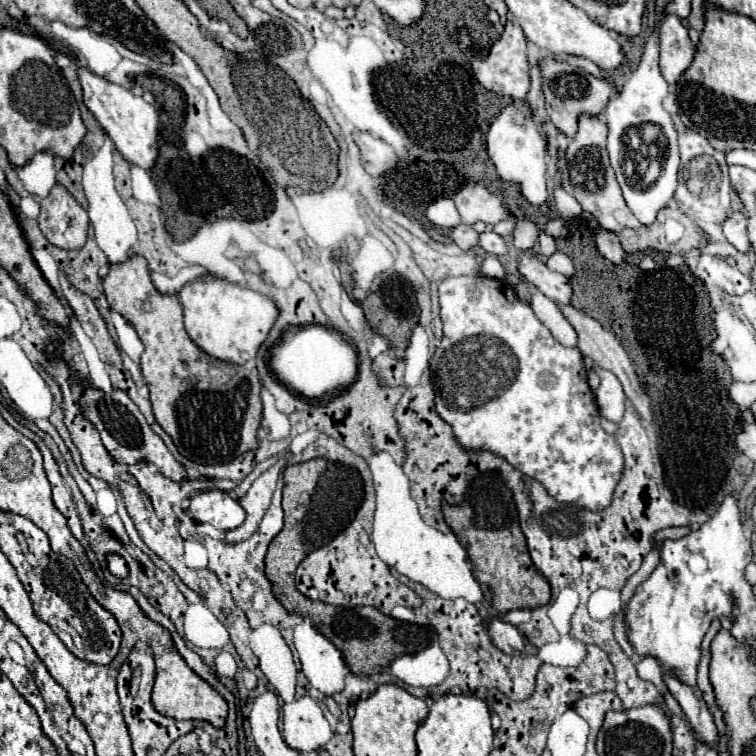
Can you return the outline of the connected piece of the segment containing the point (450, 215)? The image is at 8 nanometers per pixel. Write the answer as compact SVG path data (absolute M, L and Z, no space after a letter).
M450 197L430 203L426 209L426 219L434 225L440 225L440 227L456 227L460 223L458 209Z

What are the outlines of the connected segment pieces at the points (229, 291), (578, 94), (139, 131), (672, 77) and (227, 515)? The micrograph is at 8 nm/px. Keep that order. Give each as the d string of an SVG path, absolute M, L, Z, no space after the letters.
M202 275L186 283L178 291L178 297L184 307L184 327L192 341L208 355L236 365L246 365L256 357L280 313L272 297L216 275Z
M542 57L538 61L538 69L542 73L542 91L546 99L546 109L550 113L550 121L560 129L564 135L574 137L578 129L578 117L582 113L600 115L614 91L614 85L610 81L602 81L586 73L584 69L576 65L568 65L564 61L556 61L552 57Z
M80 69L80 83L84 89L84 103L94 113L98 123L104 127L108 137L114 141L122 157L138 165L146 171L150 171L158 157L158 131L160 131L160 117L154 105L146 103L142 97L136 97L132 91L114 85L106 81L104 77L98 77L90 73L88 69Z
M668 13L660 25L660 69L668 83L678 83L694 59L694 45L682 19Z
M218 489L204 491L192 497L190 513L196 521L210 523L222 531L240 527L246 517L242 505L234 497L230 497L226 491L218 491Z

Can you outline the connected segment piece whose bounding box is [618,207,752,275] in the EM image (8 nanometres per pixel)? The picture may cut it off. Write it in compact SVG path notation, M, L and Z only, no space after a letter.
M664 207L660 209L656 221L652 225L640 225L638 229L622 229L618 233L618 239L624 247L626 253L644 253L644 251L662 251L662 253L684 253L692 247L698 247L702 253L710 253L710 255L720 255L720 257L734 257L736 259L736 265L738 269L748 275L750 273L750 257L748 255L742 255L740 251L736 251L732 245L728 243L716 243L712 239L708 239L704 235L704 231L686 215L682 213L678 207Z

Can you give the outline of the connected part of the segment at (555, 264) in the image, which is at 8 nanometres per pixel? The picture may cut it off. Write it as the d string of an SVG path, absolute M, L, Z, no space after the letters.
M554 253L554 255L548 258L546 265L548 265L548 269L552 269L552 271L556 271L556 273L562 273L564 277L572 277L572 275L574 275L574 263L572 263L572 259L564 253Z

